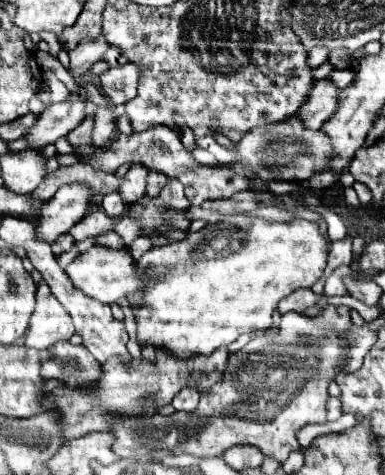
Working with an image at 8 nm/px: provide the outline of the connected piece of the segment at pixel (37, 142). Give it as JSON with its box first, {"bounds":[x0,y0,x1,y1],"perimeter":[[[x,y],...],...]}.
{"bounds":[25,95,89,149],"perimeter":[[[77,95],[75,99],[49,105],[35,127],[25,135],[31,149],[43,149],[49,143],[55,143],[59,137],[67,137],[81,121],[85,121],[85,107],[89,95]]]}

